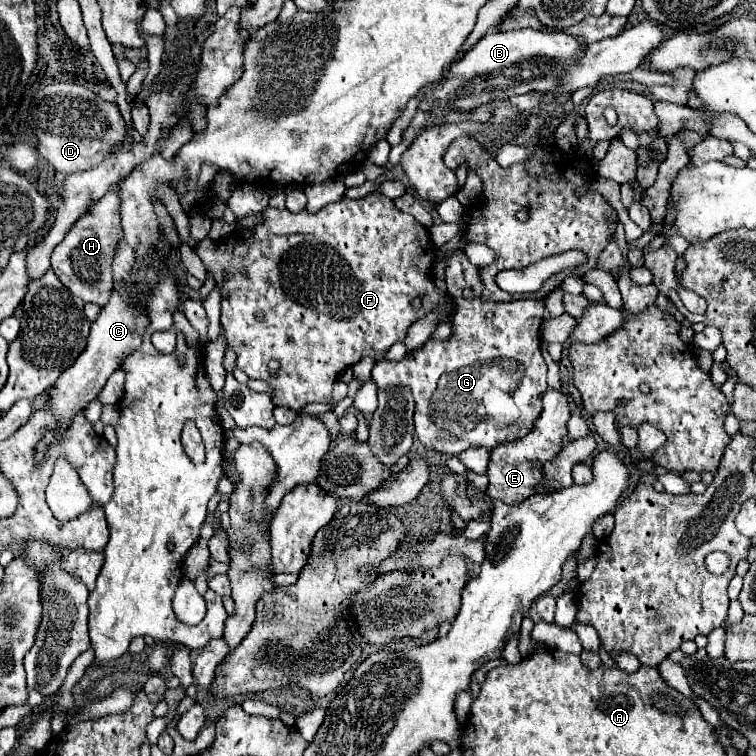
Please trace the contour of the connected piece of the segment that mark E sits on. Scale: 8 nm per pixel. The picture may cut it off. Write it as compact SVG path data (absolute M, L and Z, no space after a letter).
M548 389L542 395L542 403L544 403L544 411L540 415L540 419L534 423L534 429L512 443L502 443L496 445L490 453L490 463L488 463L488 495L492 499L500 499L506 505L520 505L526 497L538 493L538 485L544 481L544 473L538 471L538 465L544 465L548 461L552 461L560 451L562 451L562 441L568 435L566 431L566 423L570 417L570 409L568 409L568 397L562 391L554 391Z

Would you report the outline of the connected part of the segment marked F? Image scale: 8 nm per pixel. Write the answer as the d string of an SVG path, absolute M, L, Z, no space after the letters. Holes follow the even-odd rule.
M378 191L366 195L364 199L348 199L348 197L344 197L342 201L326 205L324 209L320 209L316 221L318 221L318 229L314 233L270 235L264 225L258 225L256 229L234 231L230 237L222 237L218 241L204 239L196 247L198 257L206 265L206 271L210 271L216 281L222 281L222 273L230 275L228 281L224 281L222 289L220 289L220 293L222 293L222 327L224 327L224 333L226 333L226 339L228 339L228 347L232 347L236 351L236 355L238 355L238 361L236 361L238 369L244 371L250 379L266 381L272 387L272 401L274 401L274 405L284 405L284 407L290 407L294 411L300 411L308 403L330 403L332 401L332 397L330 397L332 395L332 385L334 385L334 381L336 381L340 371L344 371L352 363L360 361L362 357L374 357L376 361L380 361L384 357L384 353L396 341L404 341L404 337L408 333L408 327L416 319L420 319L422 315L432 311L434 305L440 305L440 317L442 319L450 317L450 313L446 309L446 295L442 295L436 289L434 281L430 281L430 267L432 267L432 261L436 259L436 249L434 249L434 245L432 245L432 241L428 237L428 231L412 215L406 215L406 213L398 211L394 207L392 199L388 199L386 195L382 195ZM416 297L422 297L422 309L418 309L418 311L412 309L412 299L416 299ZM258 309L264 311L264 321L256 321L256 317L254 317L254 313ZM272 359L280 361L280 375L278 377L272 377L266 371L266 361L272 361Z

